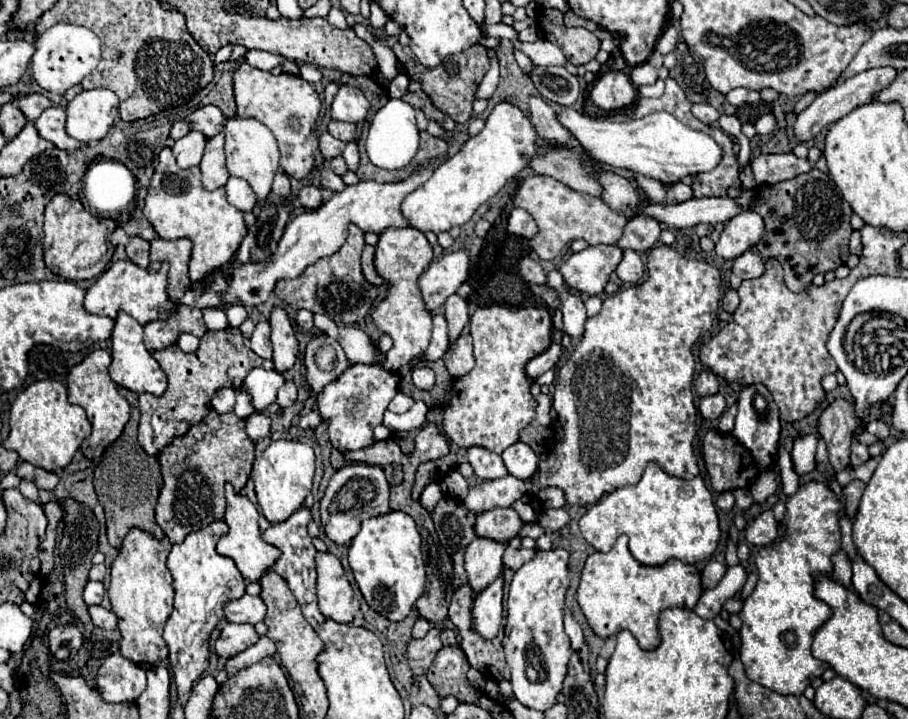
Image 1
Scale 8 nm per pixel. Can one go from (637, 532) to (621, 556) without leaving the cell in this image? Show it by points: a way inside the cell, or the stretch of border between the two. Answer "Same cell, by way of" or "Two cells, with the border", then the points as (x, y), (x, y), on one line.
Two cells, with the border (596, 550), (602, 552), (610, 551), (615, 541), (622, 534), (625, 534), (628, 537), (631, 555), (641, 565), (649, 567), (660, 567), (663, 565)

